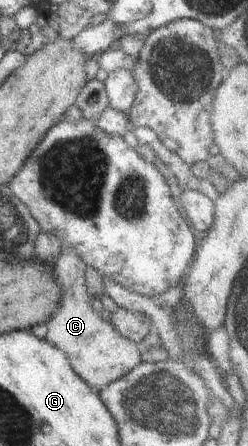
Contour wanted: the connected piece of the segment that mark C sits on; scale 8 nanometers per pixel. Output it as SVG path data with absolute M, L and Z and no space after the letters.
M63 245L54 260L54 272L58 278L62 290L61 306L58 311L47 322L48 333L45 340L56 346L62 353L66 354L73 370L94 390L104 390L104 388L115 382L118 378L125 376L142 362L138 344L127 340L111 324L105 314L97 314L91 308L92 298L86 287L85 271L86 264L78 257L77 251L71 245Z

